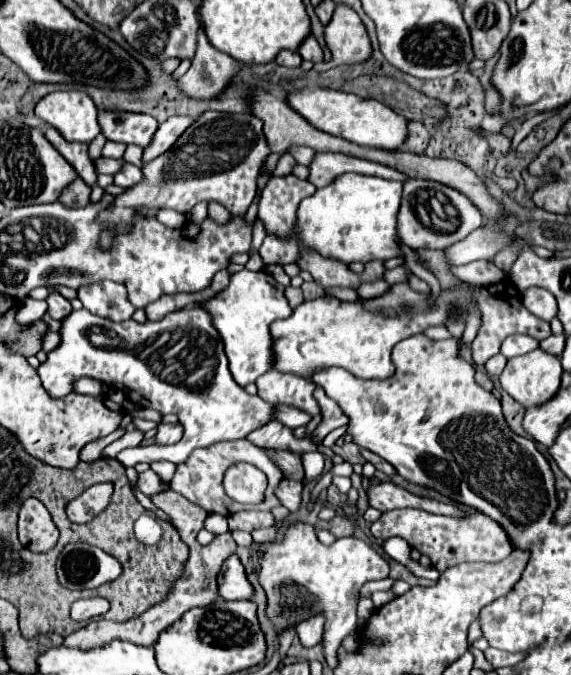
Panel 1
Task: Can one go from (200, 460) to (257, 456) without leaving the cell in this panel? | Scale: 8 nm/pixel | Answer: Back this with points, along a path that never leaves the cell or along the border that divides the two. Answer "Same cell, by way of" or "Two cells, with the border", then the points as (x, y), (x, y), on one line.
Same cell, by way of (217, 451)

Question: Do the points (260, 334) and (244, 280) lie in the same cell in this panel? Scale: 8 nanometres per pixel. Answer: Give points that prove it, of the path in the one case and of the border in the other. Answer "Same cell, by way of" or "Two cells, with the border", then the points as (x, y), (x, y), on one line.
Same cell, by way of (256, 334)

